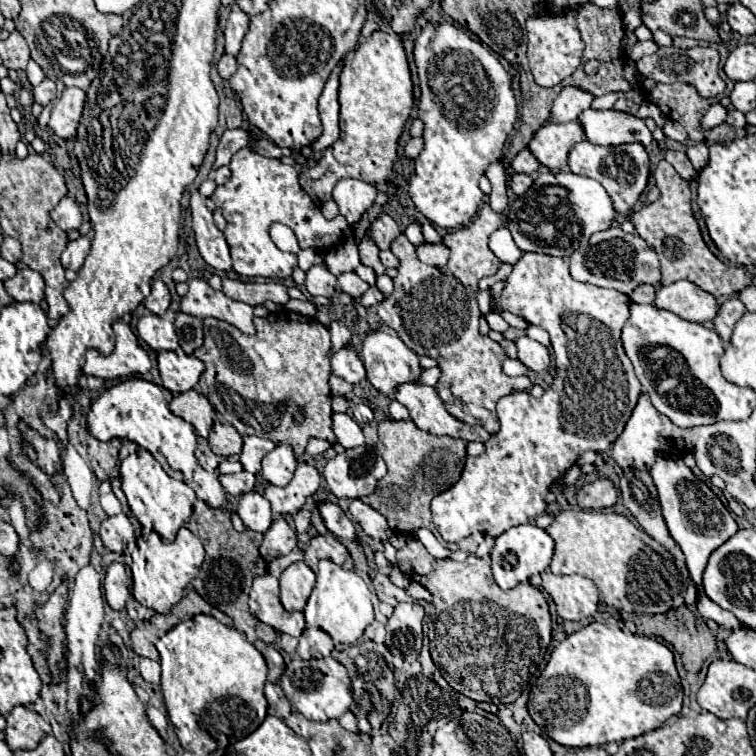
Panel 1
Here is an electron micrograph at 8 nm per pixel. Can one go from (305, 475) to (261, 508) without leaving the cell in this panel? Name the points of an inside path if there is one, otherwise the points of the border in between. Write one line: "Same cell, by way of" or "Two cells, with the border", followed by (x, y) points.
Two cells, with the border (263, 495), (267, 498), (267, 501), (271, 503), (272, 512), (274, 513), (275, 517)

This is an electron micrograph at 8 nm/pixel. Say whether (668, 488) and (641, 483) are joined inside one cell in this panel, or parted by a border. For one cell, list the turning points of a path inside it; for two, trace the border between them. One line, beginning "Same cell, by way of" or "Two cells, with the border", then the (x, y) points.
Two cells, with the border (649, 469), (659, 492), (662, 516), (664, 517), (668, 532), (676, 544)

